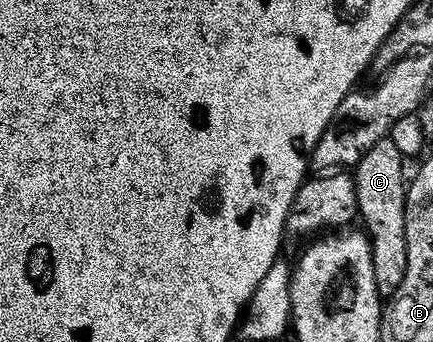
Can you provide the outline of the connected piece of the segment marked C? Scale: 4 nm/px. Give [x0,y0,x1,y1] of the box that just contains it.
[353,136,407,298]

